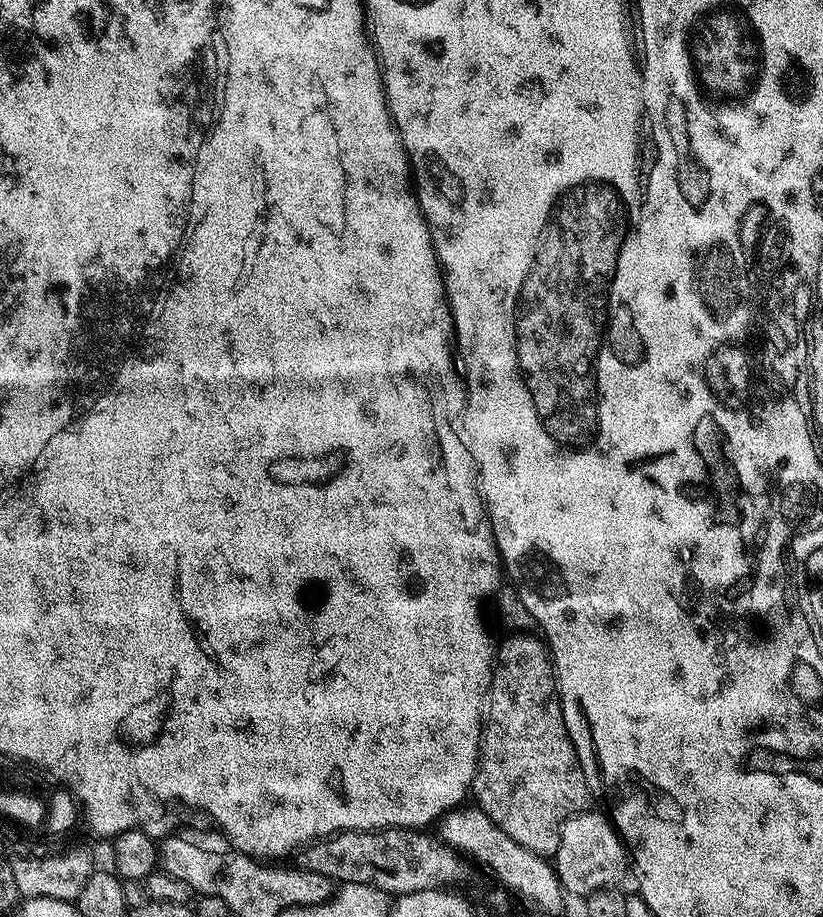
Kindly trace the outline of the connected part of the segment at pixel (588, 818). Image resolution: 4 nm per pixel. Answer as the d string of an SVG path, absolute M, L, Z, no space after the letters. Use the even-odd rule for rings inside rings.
M595 810L577 812L560 828L560 841L554 857L554 867L556 877L560 879L561 889L567 895L569 892L572 896L586 898L591 892L596 892L599 888L607 888L620 882L616 880L623 878L624 868L626 872L626 845L621 840L619 832L612 827L611 819L603 811L601 812L595 812Z

